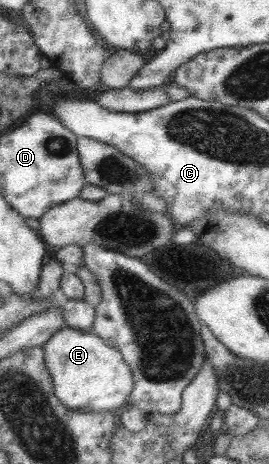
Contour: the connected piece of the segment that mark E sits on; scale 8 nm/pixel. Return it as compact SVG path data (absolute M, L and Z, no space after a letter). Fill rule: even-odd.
M63 327L43 347L45 365L56 398L78 412L114 412L127 409L134 377L122 355L94 332Z

